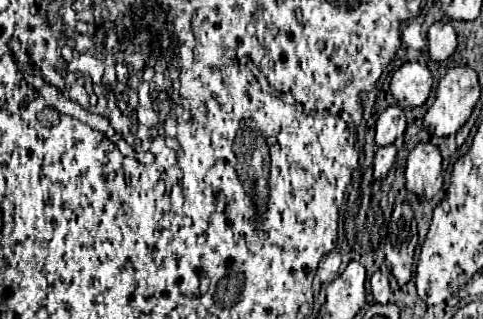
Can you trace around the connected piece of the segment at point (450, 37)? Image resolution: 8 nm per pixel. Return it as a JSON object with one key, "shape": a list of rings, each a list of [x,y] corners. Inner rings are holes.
{"shape":[[[439,20],[429,28],[427,40],[429,40],[429,56],[431,60],[437,60],[437,62],[447,60],[457,48],[457,34],[453,26],[445,20]]]}

